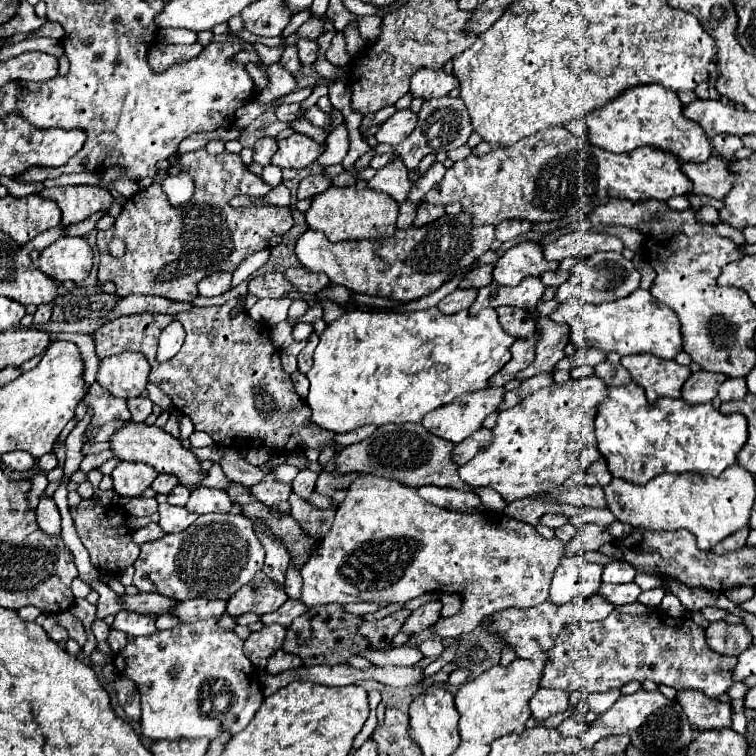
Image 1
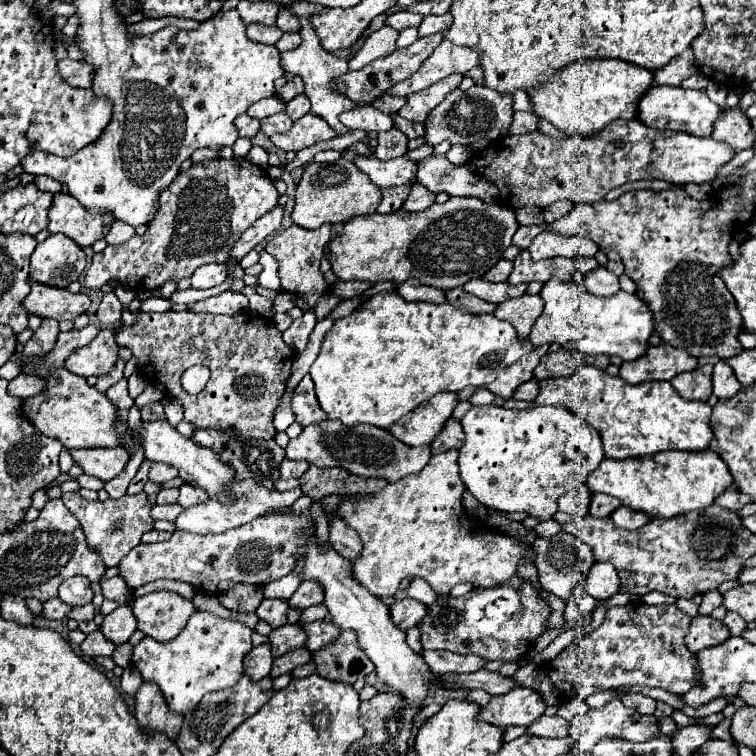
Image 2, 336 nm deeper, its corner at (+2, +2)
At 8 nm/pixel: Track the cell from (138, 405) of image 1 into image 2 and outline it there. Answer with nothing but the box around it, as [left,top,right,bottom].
[105,378,133,410]

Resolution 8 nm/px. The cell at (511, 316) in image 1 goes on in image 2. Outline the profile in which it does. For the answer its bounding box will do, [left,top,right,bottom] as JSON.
[445,288,495,314]

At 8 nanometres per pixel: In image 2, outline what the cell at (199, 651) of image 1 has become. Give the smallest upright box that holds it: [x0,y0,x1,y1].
[133,612,253,714]

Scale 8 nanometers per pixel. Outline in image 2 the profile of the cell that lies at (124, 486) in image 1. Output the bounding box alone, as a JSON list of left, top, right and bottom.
[69,446,129,480]

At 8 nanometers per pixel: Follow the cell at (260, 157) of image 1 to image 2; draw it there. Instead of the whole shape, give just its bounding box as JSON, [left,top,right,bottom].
[261,112,293,136]

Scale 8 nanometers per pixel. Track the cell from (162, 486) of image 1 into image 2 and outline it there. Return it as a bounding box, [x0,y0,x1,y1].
[149,464,177,484]

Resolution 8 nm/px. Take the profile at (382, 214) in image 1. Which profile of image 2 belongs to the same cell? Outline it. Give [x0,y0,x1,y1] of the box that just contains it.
[291,156,381,230]

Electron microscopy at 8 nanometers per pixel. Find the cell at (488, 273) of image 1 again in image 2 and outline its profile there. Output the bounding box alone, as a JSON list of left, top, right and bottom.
[485,260,513,282]

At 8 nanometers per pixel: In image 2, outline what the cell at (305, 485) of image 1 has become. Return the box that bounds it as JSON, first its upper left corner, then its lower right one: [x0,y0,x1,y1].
[279,458,309,478]

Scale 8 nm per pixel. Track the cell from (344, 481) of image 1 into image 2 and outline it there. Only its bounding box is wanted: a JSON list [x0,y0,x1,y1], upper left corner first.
[299,466,387,500]

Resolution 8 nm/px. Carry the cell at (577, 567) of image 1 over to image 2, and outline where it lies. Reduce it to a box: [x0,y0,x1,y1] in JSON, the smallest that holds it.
[533,532,595,600]

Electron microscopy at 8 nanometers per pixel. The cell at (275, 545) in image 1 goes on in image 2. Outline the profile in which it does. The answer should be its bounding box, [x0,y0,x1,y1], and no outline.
[257,600,287,628]

